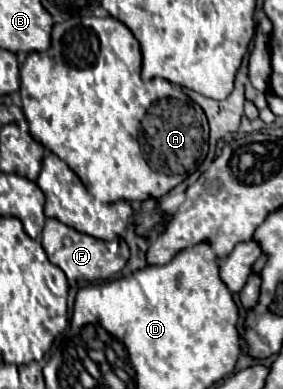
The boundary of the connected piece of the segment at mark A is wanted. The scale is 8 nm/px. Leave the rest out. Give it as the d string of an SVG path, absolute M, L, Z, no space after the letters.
M89 16L89 18L71 18L71 20L65 20L61 24L55 24L53 34L51 34L51 42L53 44L51 44L49 50L27 54L27 60L21 66L23 114L25 114L27 122L29 122L31 136L35 140L39 140L45 148L49 148L53 154L57 154L81 178L81 182L85 184L85 188L89 190L89 194L97 202L117 202L117 200L127 200L127 202L139 200L141 202L145 198L149 198L149 196L161 198L171 188L175 188L179 182L183 182L191 172L195 172L195 160L199 160L199 164L203 162L203 142L205 142L205 138L203 138L203 124L201 124L203 114L201 114L199 106L197 106L197 110L191 110L191 108L183 110L183 92L179 92L179 86L173 86L171 82L161 80L161 78L155 78L151 82L143 82L141 80L141 76L139 76L141 74L141 50L139 50L139 42L135 40L135 36L131 34L131 30L123 22L119 22L119 20L111 18L111 16L105 16L105 18L95 18L95 16Z

